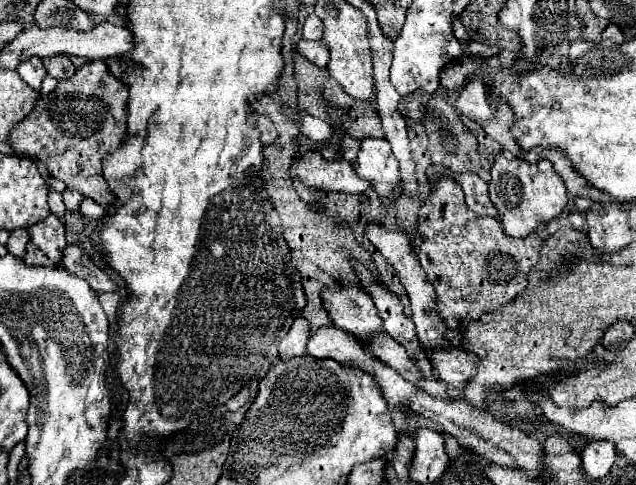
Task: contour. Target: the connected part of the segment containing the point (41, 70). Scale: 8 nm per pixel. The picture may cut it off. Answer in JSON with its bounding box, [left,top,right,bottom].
[17,56,47,90]

